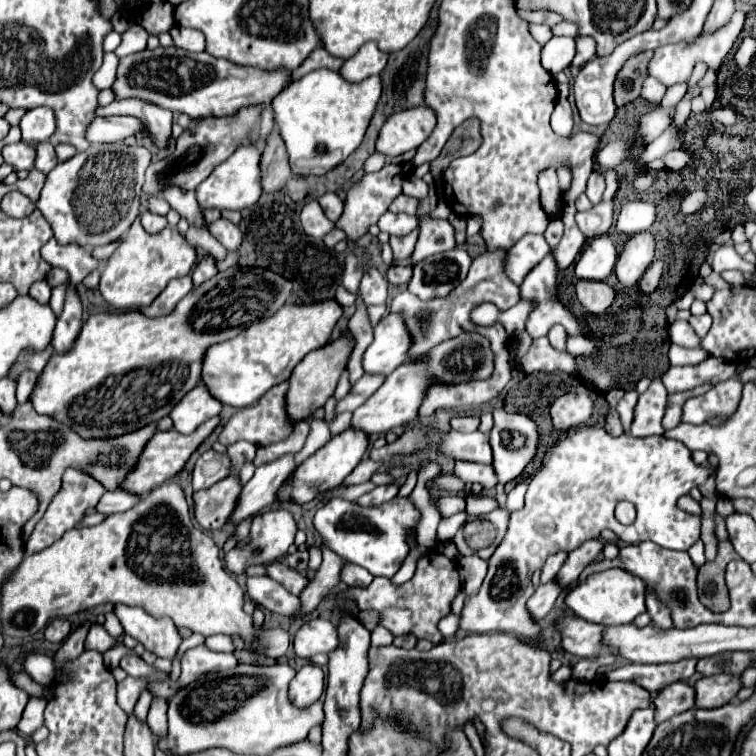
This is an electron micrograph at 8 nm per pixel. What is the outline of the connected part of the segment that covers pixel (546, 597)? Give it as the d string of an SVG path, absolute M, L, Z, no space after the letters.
M555 579L545 585L539 585L537 591L531 595L531 599L527 601L527 607L533 613L533 617L543 619L553 609L553 603L561 595L561 591L563 591L563 587Z

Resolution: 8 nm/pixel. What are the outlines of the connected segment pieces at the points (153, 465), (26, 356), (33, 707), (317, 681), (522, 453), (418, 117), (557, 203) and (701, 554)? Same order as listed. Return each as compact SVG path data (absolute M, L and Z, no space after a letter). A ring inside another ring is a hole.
M213 417L213 419L205 421L203 425L199 425L199 429L195 429L195 431L189 433L189 435L181 435L181 433L173 431L173 429L169 429L169 431L157 431L157 433L151 437L151 441L145 445L143 453L139 455L139 461L137 461L135 469L131 469L131 473L123 479L123 485L119 485L119 489L121 489L121 491L135 493L135 495L145 495L145 493L149 493L155 485L161 485L161 483L165 483L167 479L175 477L175 475L183 469L183 465L187 463L187 459L191 457L191 453L193 453L193 451L199 447L199 443L215 429L217 423L219 423L219 417Z
M47 345L47 349L43 349L43 353L23 353L23 361L19 361L19 365L15 365L15 369L9 373L9 379L17 383L17 379L23 371L43 371L43 367L51 355L53 355L53 345Z
M29 695L29 701L25 705L25 711L23 711L23 717L19 721L19 729L31 737L31 733L43 725L43 709L47 705L47 699L45 697L35 697L35 695Z
M305 665L297 671L297 675L289 683L291 703L305 709L319 701L325 687L325 675L317 665Z
M495 409L493 411L493 429L489 431L489 443L493 447L493 469L499 477L499 483L509 483L515 477L521 475L521 471L525 469L525 465L533 459L535 451L537 451L537 443L539 443L539 433L535 423L521 413L505 413L503 409Z
M415 107L391 115L379 131L375 151L393 159L419 147L435 127L435 113L427 107Z
M547 167L543 169L543 173L539 173L539 189L541 189L543 211L549 213L549 217L557 215L561 207L561 187L557 183L555 167Z
M701 539L689 549L689 557L695 561L697 567L701 567L705 563L705 549L703 549L703 541Z

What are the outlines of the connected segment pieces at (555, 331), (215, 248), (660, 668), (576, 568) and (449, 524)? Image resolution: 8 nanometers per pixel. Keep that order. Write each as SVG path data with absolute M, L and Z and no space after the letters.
M553 325L551 329L549 329L549 341L551 341L551 345L553 347L557 347L557 349L565 349L565 329L561 327L561 325Z
M208 224L205 227L190 226L185 238L189 244L206 250L217 261L222 261L227 256L228 251L211 235Z
M683 659L669 665L641 665L641 687L649 693L657 693L663 687L689 679L695 673L695 659Z
M589 539L589 541L585 541L583 545L579 545L575 551L571 551L569 557L567 557L567 561L563 563L561 571L557 573L559 583L561 583L563 587L573 585L573 583L579 579L581 571L583 571L589 563L593 563L593 561L597 559L597 555L601 553L603 545L605 545L605 543L601 543L601 539Z
M465 511L457 513L449 518L442 519L437 529L437 540L451 540L458 529L466 521L467 513Z

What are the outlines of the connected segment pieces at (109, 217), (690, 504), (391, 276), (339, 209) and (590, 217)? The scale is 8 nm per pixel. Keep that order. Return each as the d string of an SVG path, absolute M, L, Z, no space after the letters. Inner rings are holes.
M91 145L87 151L59 163L41 189L37 209L53 227L55 239L61 245L79 243L87 249L119 239L139 213L141 187L151 153L145 147L133 145Z
M683 495L683 497L679 499L679 509L687 511L687 513L693 513L693 515L699 515L699 513L701 513L699 503L697 503L695 499L691 499L689 495Z
M393 265L393 267L389 267L389 271L387 271L387 281L391 283L391 285L407 285L409 283L409 279L411 279L411 267L403 267L403 265Z
M325 193L323 197L319 197L319 205L321 205L325 217L327 217L329 221L333 221L333 223L335 223L335 221L341 217L341 213L343 213L343 201L341 201L335 193Z
M601 201L585 213L575 213L575 221L589 239L605 235L613 225L613 201Z

